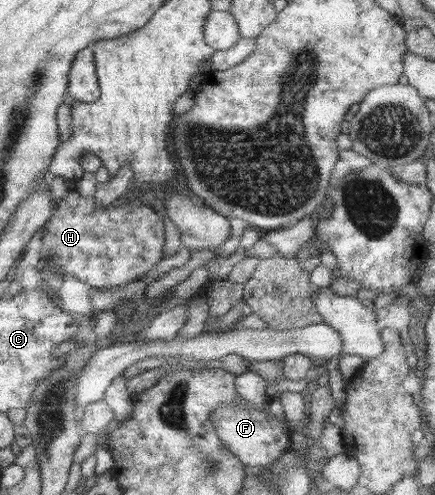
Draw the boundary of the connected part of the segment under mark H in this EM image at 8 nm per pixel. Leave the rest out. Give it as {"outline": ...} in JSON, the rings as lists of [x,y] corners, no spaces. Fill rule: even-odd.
{"outline":[[[73,181],[72,186],[67,190],[67,194],[65,194],[64,199],[58,204],[56,207],[56,211],[54,211],[53,216],[51,216],[42,227],[43,229],[43,239],[41,245],[45,245],[45,247],[49,247],[49,261],[55,261],[59,267],[63,267],[65,269],[65,273],[71,273],[73,277],[77,277],[77,279],[83,279],[83,283],[87,283],[87,285],[91,285],[91,287],[99,287],[99,289],[109,289],[109,287],[124,287],[126,284],[131,282],[132,280],[143,279],[141,277],[145,276],[148,271],[151,271],[153,267],[159,260],[162,260],[164,255],[164,243],[166,240],[164,226],[163,226],[163,217],[154,211],[149,205],[145,205],[145,201],[143,198],[139,196],[123,196],[116,201],[113,201],[108,207],[98,207],[96,205],[96,200],[94,196],[81,196],[79,192],[77,192],[77,181]]]}

